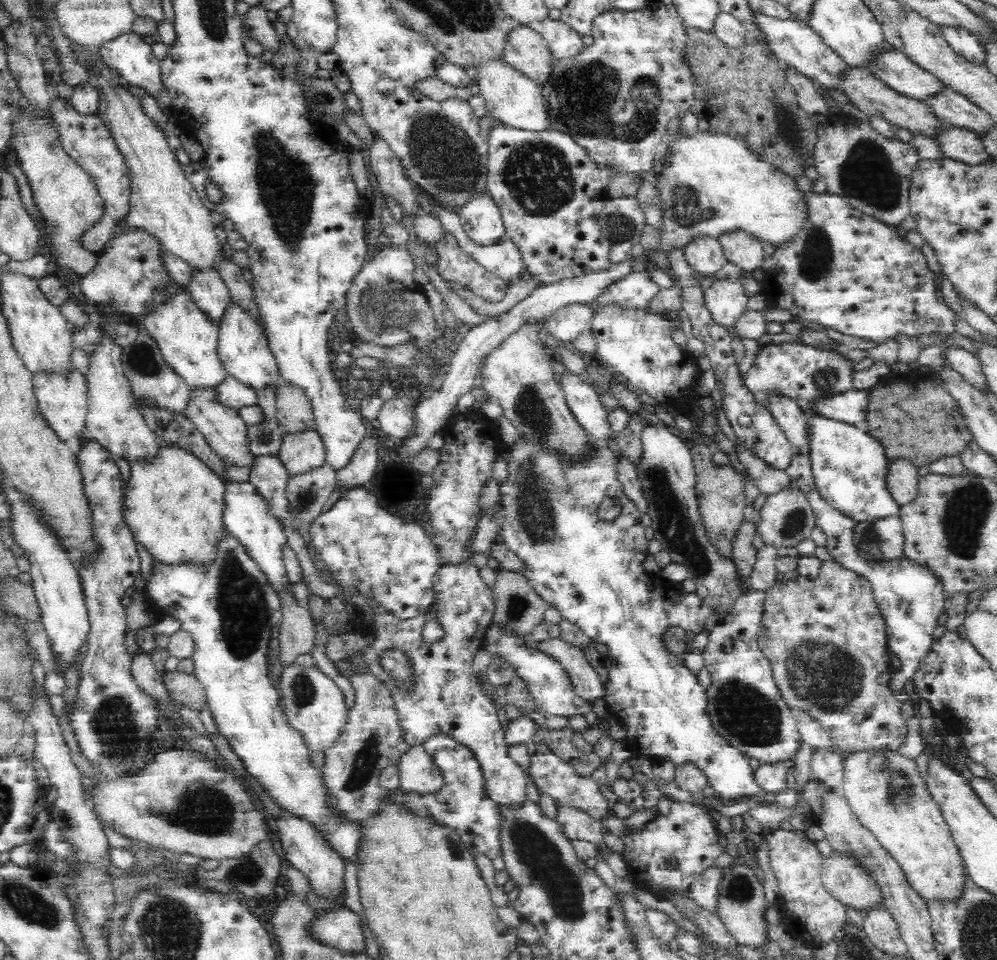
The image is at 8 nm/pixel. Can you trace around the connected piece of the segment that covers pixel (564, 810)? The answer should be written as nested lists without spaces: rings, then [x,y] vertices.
[[[557,802],[557,819],[562,825],[566,836],[569,836],[572,842],[576,840],[586,840],[599,845],[603,841],[604,828],[600,820],[596,820],[587,812],[576,808],[575,806],[562,806]]]

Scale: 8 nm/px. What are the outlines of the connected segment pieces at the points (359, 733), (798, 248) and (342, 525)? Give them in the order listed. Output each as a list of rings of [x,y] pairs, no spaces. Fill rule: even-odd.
[[[366,673],[356,675],[351,683],[355,688],[356,704],[336,741],[322,751],[324,764],[318,768],[326,791],[326,809],[334,823],[364,820],[378,808],[378,796],[382,792],[380,774],[390,765],[390,760],[397,754],[396,746],[402,741],[395,705],[384,684]]]
[[[814,191],[800,192],[802,201],[804,201],[804,221],[802,227],[786,241],[781,241],[774,245],[774,250],[770,254],[763,257],[763,264],[759,267],[764,272],[764,278],[759,281],[761,284],[760,294],[767,299],[767,307],[778,307],[787,310],[792,316],[798,316],[816,324],[822,324],[826,328],[832,328],[840,334],[846,336],[854,336],[854,338],[862,338],[862,340],[874,340],[879,343],[885,342],[889,337],[894,336],[896,332],[903,332],[910,336],[920,336],[920,334],[928,334],[930,332],[946,332],[953,333],[960,320],[961,315],[956,313],[944,300],[944,294],[940,290],[941,283],[936,279],[936,274],[928,268],[927,261],[921,250],[914,245],[901,242],[899,234],[893,227],[884,225],[873,216],[862,212],[856,208],[852,208],[845,198],[833,195],[828,192],[816,193]]]
[[[358,486],[344,490],[340,498],[328,512],[319,514],[318,518],[311,524],[309,534],[311,535],[311,538],[313,538],[313,544],[317,546],[317,550],[319,550],[319,554],[321,554],[321,559],[331,568],[331,576],[333,576],[338,583],[341,583],[344,588],[348,585],[355,585],[363,596],[375,598],[382,606],[384,606],[384,608],[387,608],[399,619],[406,620],[411,619],[412,617],[425,618],[427,616],[427,611],[433,602],[432,578],[434,574],[436,574],[436,570],[442,566],[442,563],[440,563],[440,559],[436,557],[436,551],[434,551],[434,547],[430,545],[430,541],[428,541],[428,535],[426,535],[426,532],[424,532],[424,529],[418,523],[404,524],[394,516],[387,514],[385,510],[378,505],[378,501],[376,501],[376,497],[374,497],[373,494],[370,494],[364,486]]]

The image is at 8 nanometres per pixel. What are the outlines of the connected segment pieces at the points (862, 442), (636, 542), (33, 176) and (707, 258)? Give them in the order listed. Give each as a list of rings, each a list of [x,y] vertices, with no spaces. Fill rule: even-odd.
[[[814,413],[806,418],[806,433],[814,486],[828,506],[856,522],[899,515],[901,507],[890,499],[890,493],[884,489],[887,458],[883,446],[872,435],[852,424]]]
[[[520,443],[519,445],[512,445],[509,448],[511,452],[511,458],[507,464],[509,469],[508,480],[501,484],[502,498],[500,514],[498,514],[499,523],[501,524],[501,538],[500,540],[505,542],[507,548],[513,550],[525,563],[524,574],[529,578],[530,584],[536,589],[536,592],[556,610],[560,610],[561,616],[573,622],[576,625],[576,629],[582,630],[596,643],[606,644],[608,651],[607,656],[603,661],[603,671],[608,675],[608,686],[605,690],[604,701],[609,706],[610,713],[615,718],[624,723],[626,730],[628,731],[625,742],[629,745],[635,755],[646,756],[650,759],[662,758],[671,760],[677,766],[684,762],[692,762],[696,764],[698,768],[702,769],[704,775],[707,777],[708,783],[714,788],[716,796],[720,799],[724,798],[728,801],[738,801],[744,798],[755,798],[756,800],[762,800],[765,794],[765,790],[758,785],[756,781],[756,772],[750,767],[750,759],[746,755],[742,754],[730,744],[726,743],[726,740],[719,736],[711,724],[709,715],[705,710],[707,705],[707,696],[705,688],[698,683],[696,675],[686,667],[680,657],[674,657],[668,652],[668,649],[662,643],[662,637],[660,632],[666,628],[666,626],[679,626],[685,631],[691,630],[694,633],[700,633],[704,628],[704,622],[706,622],[706,616],[710,612],[711,606],[708,606],[700,595],[695,593],[686,593],[683,590],[676,591],[672,585],[668,582],[664,582],[662,575],[659,574],[646,574],[644,566],[644,560],[648,553],[648,540],[644,532],[645,526],[640,523],[641,511],[638,509],[637,503],[630,500],[622,492],[622,484],[616,480],[616,471],[614,471],[614,459],[612,459],[612,451],[602,449],[599,453],[592,455],[587,461],[576,463],[572,465],[570,461],[566,459],[560,459],[556,455],[546,455],[542,453],[538,445],[530,445],[528,443]],[[606,498],[616,499],[620,503],[621,510],[620,515],[612,521],[600,521],[599,510],[600,505]]]
[[[18,114],[9,144],[21,160],[21,170],[27,176],[37,207],[53,226],[52,234],[45,233],[51,244],[51,253],[57,254],[60,269],[69,269],[80,276],[90,273],[97,266],[98,254],[83,250],[80,240],[91,226],[99,222],[104,206],[90,173],[62,148],[56,126],[48,127],[42,121],[32,123]]]
[[[706,233],[690,240],[681,250],[692,271],[703,276],[710,277],[727,264],[718,239]]]

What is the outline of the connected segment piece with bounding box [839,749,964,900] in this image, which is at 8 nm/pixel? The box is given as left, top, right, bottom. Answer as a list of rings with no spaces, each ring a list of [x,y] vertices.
[[[860,749],[842,755],[844,781],[839,792],[848,801],[852,812],[875,836],[878,843],[898,861],[909,883],[924,898],[954,898],[962,886],[963,860],[942,813],[928,793],[920,778],[914,759],[900,756],[898,752],[885,749]]]

